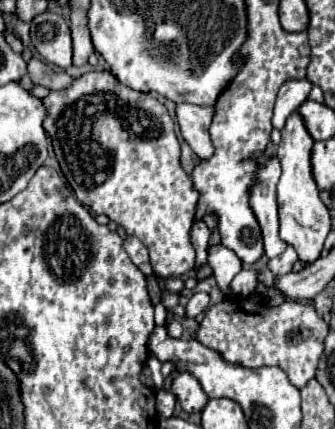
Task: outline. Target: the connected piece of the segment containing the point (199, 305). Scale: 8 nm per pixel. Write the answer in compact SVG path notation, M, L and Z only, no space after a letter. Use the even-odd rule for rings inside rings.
M196 292L192 294L192 298L188 300L186 304L186 318L196 318L200 312L204 312L208 308L208 302L210 302L210 296L206 292Z

